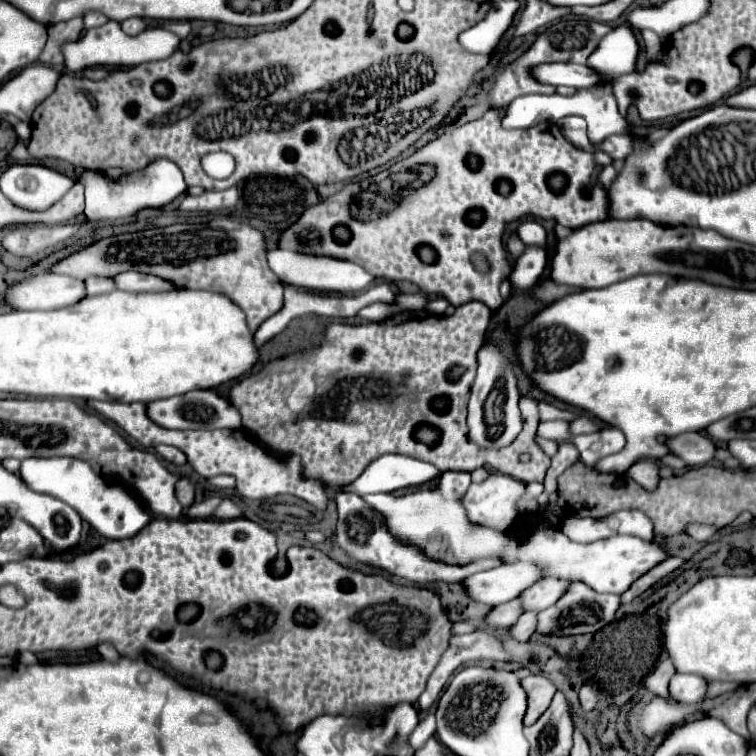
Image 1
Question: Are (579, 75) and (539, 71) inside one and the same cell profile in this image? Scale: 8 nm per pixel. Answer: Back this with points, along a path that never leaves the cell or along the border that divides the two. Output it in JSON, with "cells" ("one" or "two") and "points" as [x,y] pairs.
{"cells":"one","points":[[559,75]]}

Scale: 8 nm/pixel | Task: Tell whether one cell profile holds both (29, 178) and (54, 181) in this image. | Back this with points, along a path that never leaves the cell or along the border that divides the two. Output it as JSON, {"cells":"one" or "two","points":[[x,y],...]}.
{"cells":"one","points":[[38,172]]}

